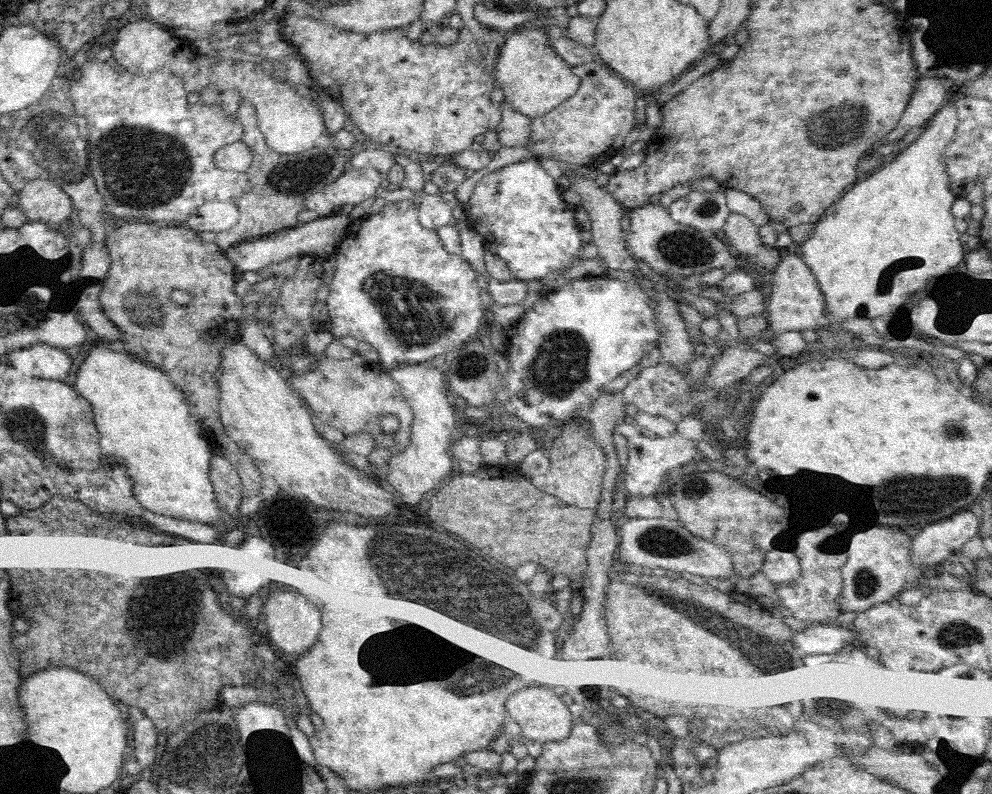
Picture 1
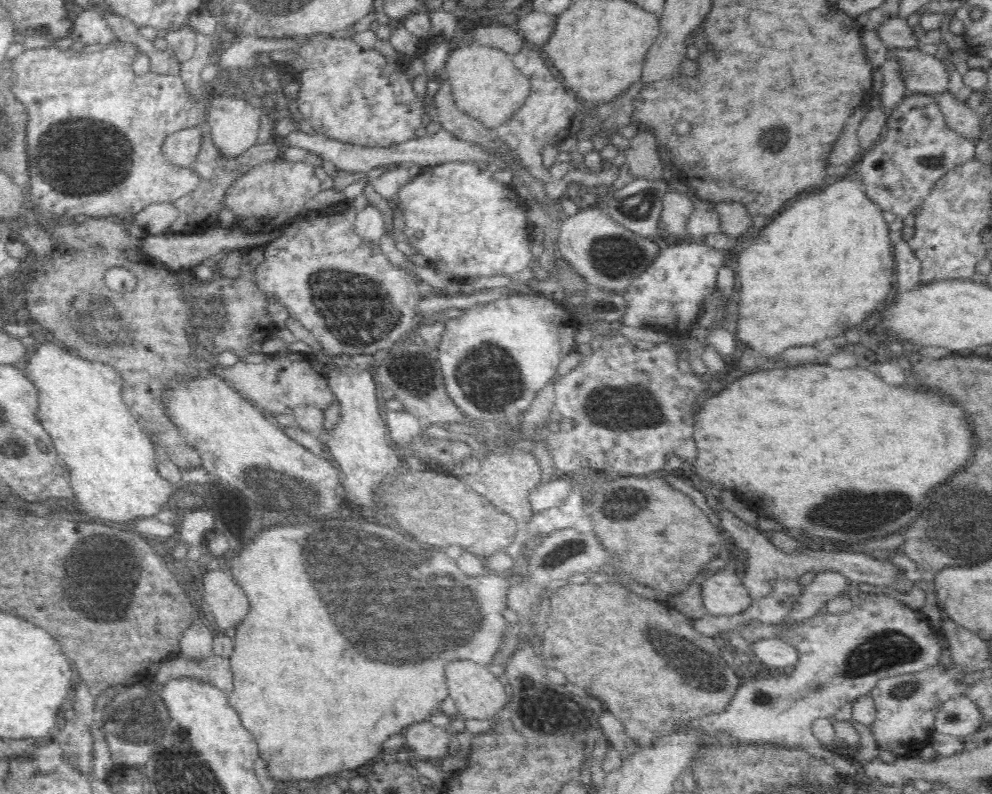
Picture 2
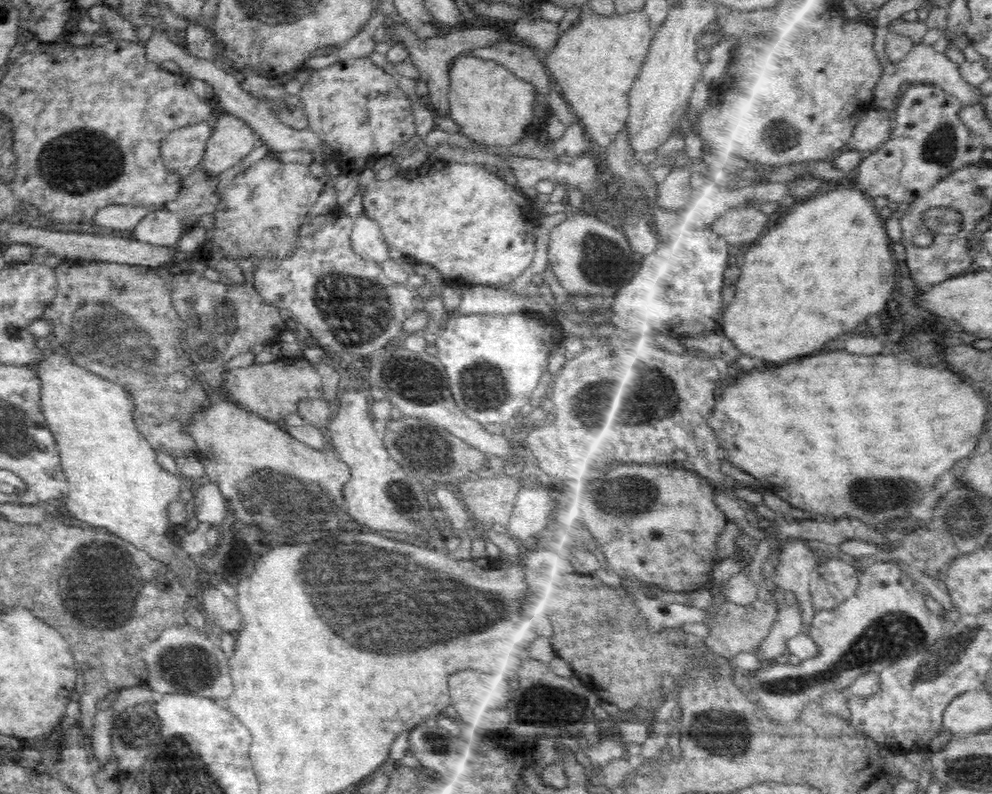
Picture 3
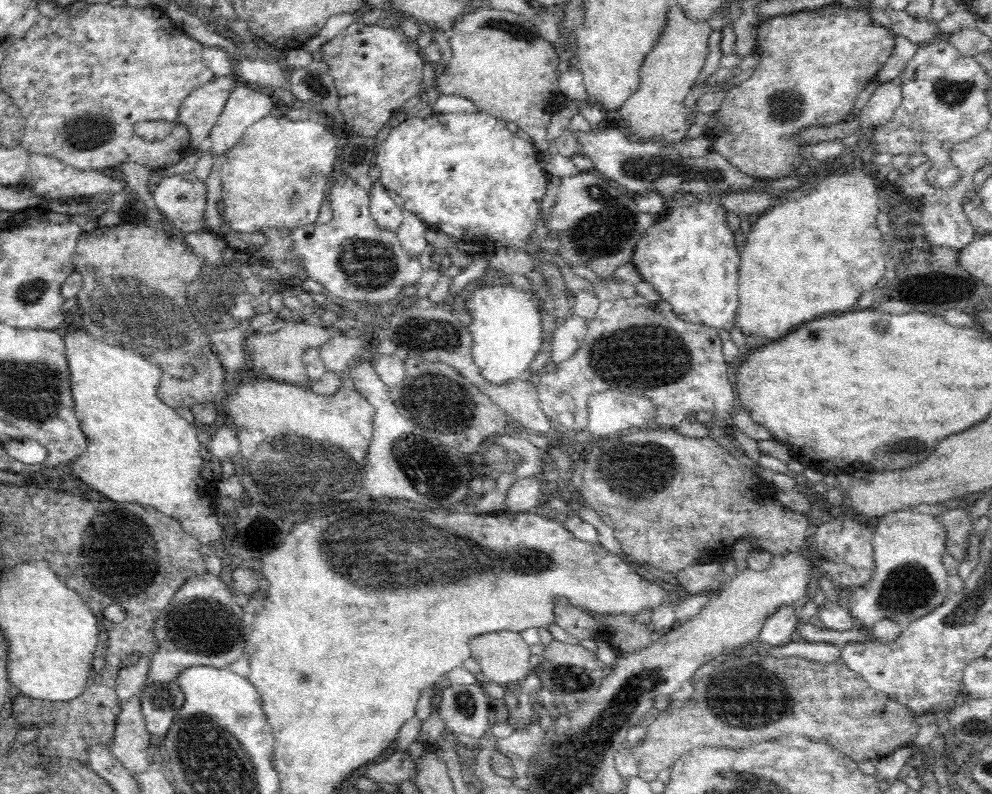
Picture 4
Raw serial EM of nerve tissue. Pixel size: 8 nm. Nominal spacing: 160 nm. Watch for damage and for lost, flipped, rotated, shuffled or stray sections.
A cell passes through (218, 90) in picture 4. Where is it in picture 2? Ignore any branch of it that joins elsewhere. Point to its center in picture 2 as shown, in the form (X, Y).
(181, 148)

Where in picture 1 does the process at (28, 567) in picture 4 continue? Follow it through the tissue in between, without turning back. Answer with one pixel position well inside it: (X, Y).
(76, 726)

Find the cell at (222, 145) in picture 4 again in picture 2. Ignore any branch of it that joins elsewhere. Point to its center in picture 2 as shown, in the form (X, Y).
(233, 124)

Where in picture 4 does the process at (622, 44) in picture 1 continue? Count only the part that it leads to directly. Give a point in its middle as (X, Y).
(625, 24)

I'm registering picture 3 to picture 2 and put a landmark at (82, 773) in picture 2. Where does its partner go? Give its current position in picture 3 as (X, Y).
(79, 780)

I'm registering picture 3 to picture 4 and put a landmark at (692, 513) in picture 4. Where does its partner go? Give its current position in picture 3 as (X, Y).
(681, 543)

